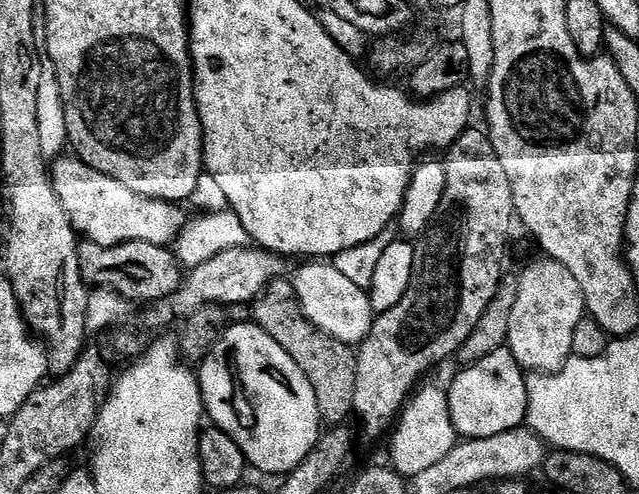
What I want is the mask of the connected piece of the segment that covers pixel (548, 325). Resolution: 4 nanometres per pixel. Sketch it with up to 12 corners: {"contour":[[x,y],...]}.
{"contour":[[547,256],[518,274],[506,349],[525,371],[572,357],[586,311]]}

